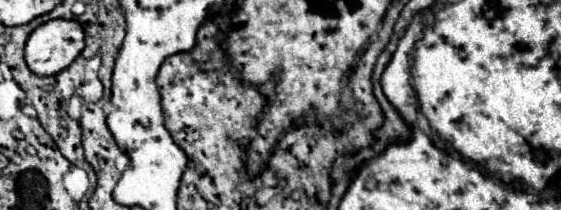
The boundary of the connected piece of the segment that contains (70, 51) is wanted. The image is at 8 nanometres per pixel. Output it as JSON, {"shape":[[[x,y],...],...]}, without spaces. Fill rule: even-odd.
{"shape":[[[53,19],[39,25],[27,45],[25,61],[37,75],[57,75],[83,51],[85,31],[75,19]]]}

